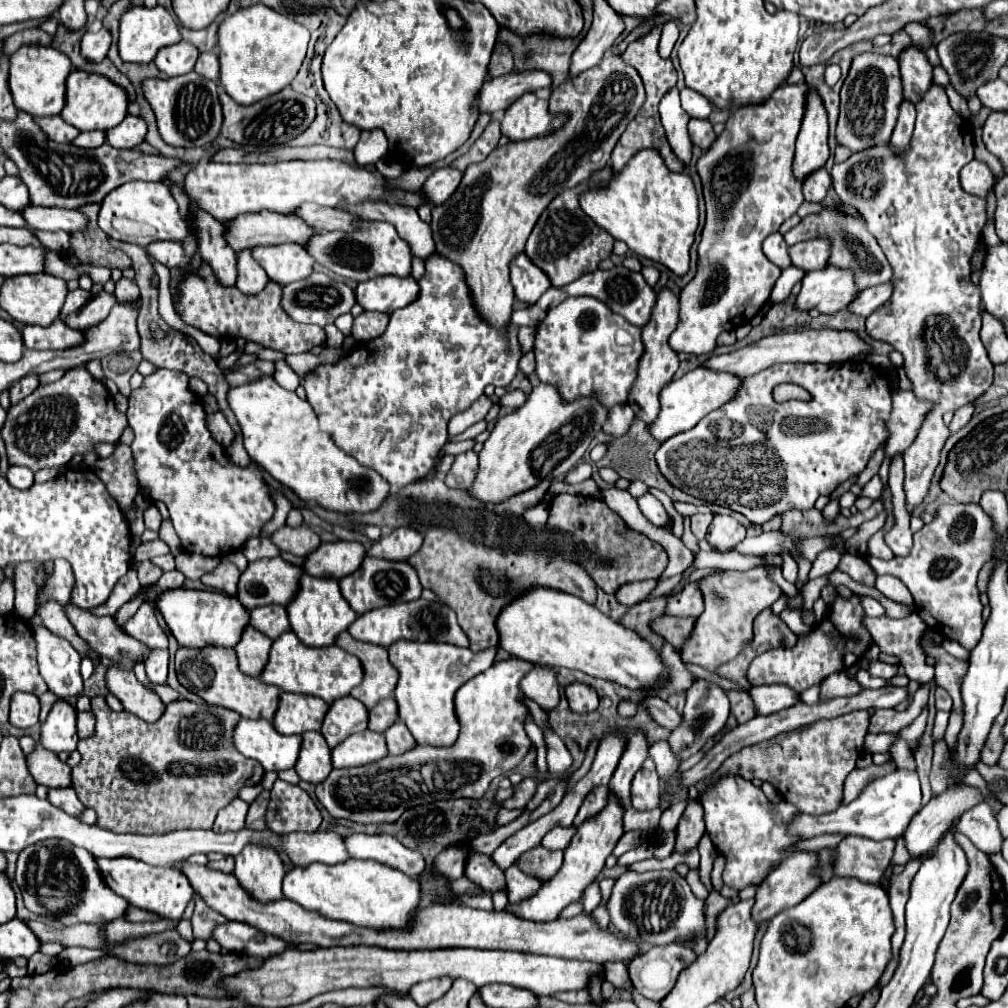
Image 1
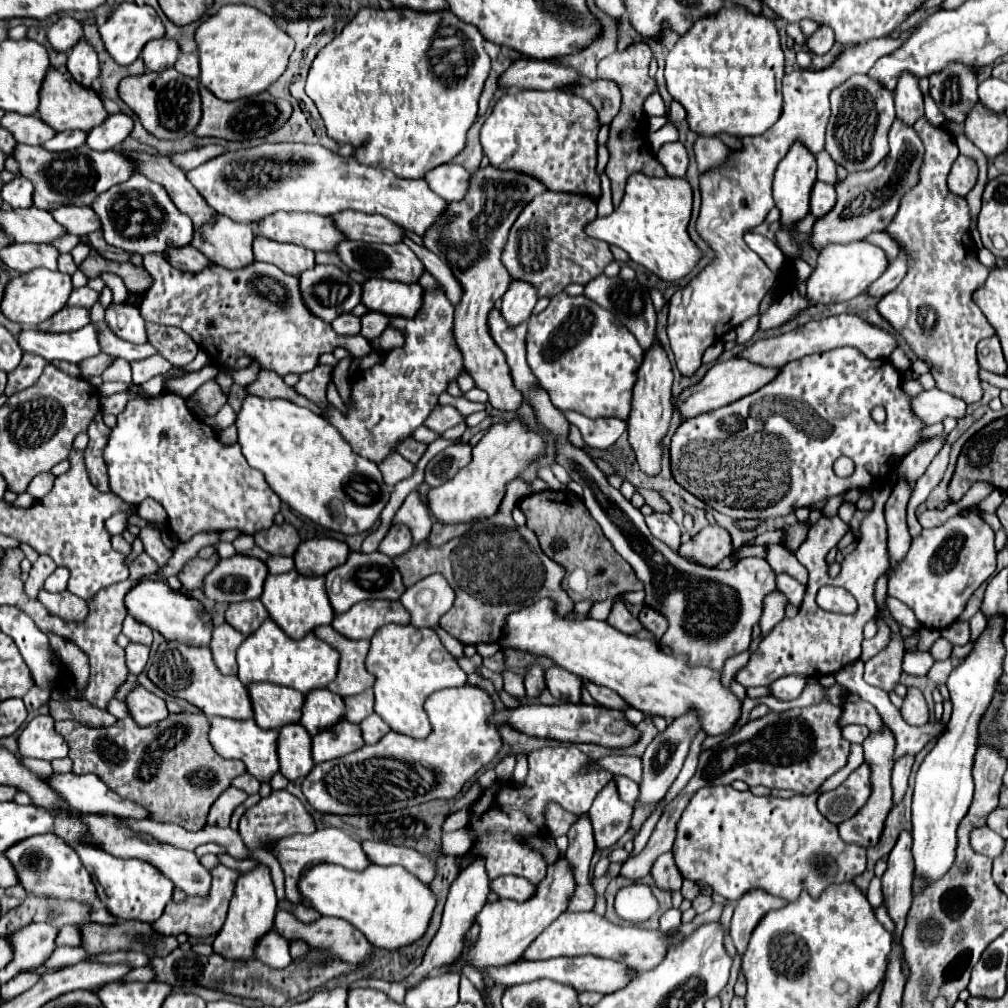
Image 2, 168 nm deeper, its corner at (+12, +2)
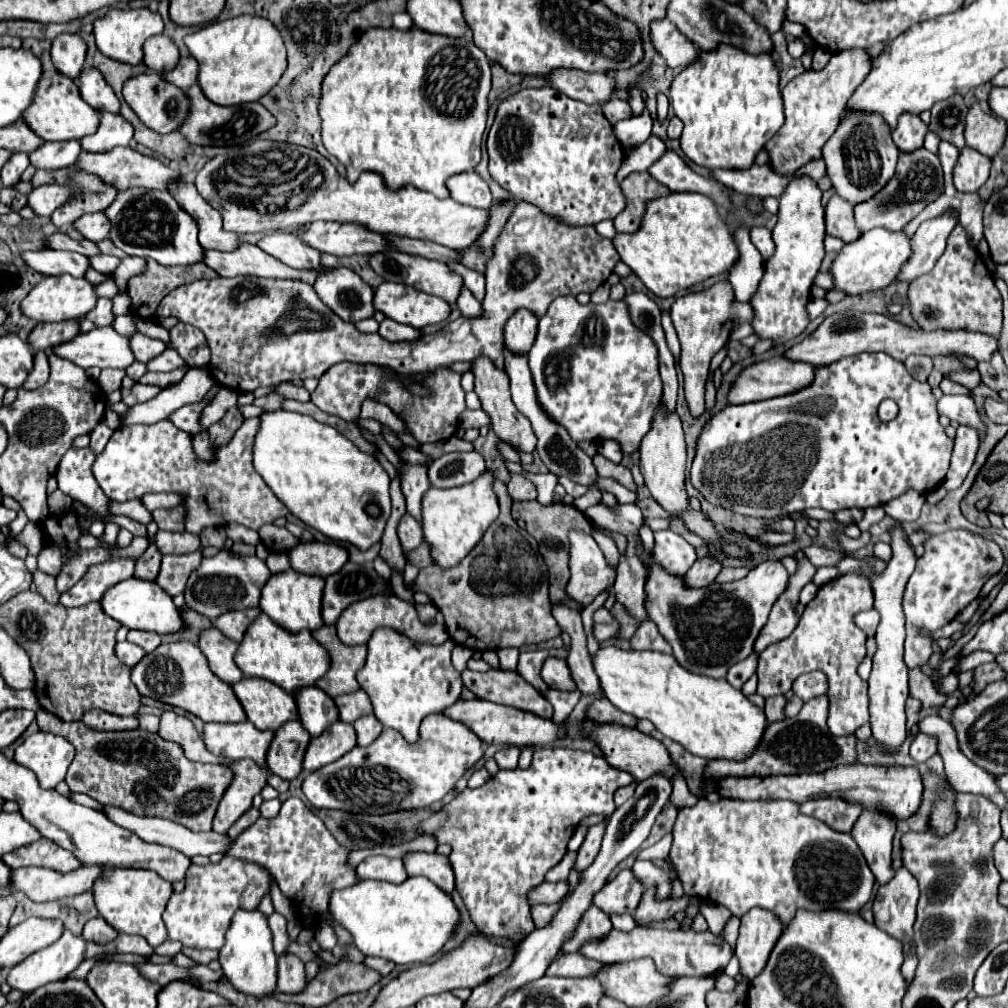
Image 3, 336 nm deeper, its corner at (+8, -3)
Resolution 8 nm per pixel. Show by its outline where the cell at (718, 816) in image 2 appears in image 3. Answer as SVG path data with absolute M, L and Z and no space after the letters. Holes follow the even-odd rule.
M699 797L693 807L679 811L673 825L673 845L669 859L683 883L685 895L701 897L725 905L733 915L741 917L753 907L773 911L787 925L799 907L809 911L839 909L859 911L871 897L875 877L849 833L839 833L815 817L799 811L799 803L791 801L741 801L719 799L711 803Z

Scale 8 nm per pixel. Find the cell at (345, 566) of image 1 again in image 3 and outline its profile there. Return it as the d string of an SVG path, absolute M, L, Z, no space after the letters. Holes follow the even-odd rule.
M299 543L289 553L291 569L307 575L319 575L329 577L337 573L349 559L349 553L345 547L337 543Z

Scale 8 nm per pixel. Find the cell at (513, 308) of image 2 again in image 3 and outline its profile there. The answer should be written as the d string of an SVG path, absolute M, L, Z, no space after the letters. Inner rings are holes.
M515 311L505 323L505 347L513 353L527 353L535 341L537 317L531 311Z

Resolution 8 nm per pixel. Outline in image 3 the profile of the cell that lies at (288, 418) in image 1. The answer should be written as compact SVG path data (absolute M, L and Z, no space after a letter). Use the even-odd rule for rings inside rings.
M265 411L259 417L259 431L253 441L253 467L263 477L267 487L279 497L287 509L305 525L321 531L333 541L351 543L359 549L369 549L381 541L385 523L391 515L389 499L389 475L375 461L373 455L359 451L349 439L345 439L331 425L319 423L309 415L291 411Z

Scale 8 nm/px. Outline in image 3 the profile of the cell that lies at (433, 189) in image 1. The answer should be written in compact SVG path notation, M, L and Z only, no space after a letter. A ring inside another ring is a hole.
M475 171L453 175L451 179L447 179L447 189L449 195L461 205L483 207L483 209L491 207L493 199L491 199L489 185Z

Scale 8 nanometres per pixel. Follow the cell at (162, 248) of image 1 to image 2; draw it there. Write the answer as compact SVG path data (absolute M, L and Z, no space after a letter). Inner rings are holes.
M185 246L183 250L167 250L167 260L183 272L201 272L203 268L215 264L201 250L193 246Z

